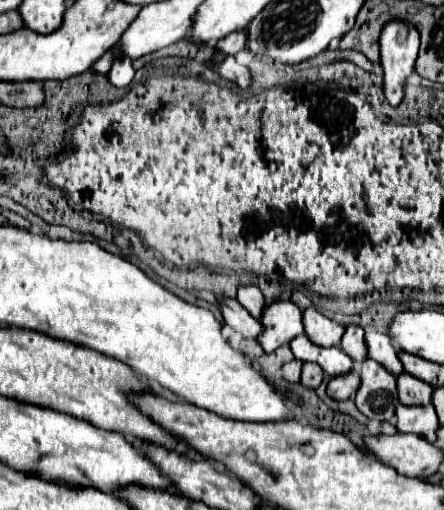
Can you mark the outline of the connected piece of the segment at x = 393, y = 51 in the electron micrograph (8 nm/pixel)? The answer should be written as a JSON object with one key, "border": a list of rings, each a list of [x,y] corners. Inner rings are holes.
{"border":[[[393,19],[385,23],[379,45],[381,65],[385,71],[385,97],[393,107],[397,107],[403,99],[403,83],[415,69],[419,31],[409,21]]]}

